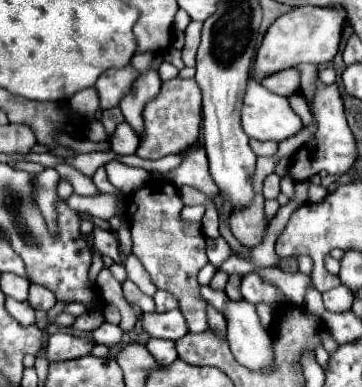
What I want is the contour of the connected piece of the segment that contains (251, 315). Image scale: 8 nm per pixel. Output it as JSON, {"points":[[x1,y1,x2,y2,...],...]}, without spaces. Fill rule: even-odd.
{"points":[[209,285,201,286,200,292,208,305,212,305,216,311,220,311,224,315,224,319,226,319,226,337,228,337,228,343,230,343,230,349,232,349,236,361,242,363,248,369,254,369,254,371,268,369,272,365,270,333,262,327,260,317,256,313,256,307,252,303,248,303,248,301,236,303,222,289,212,289]]}

